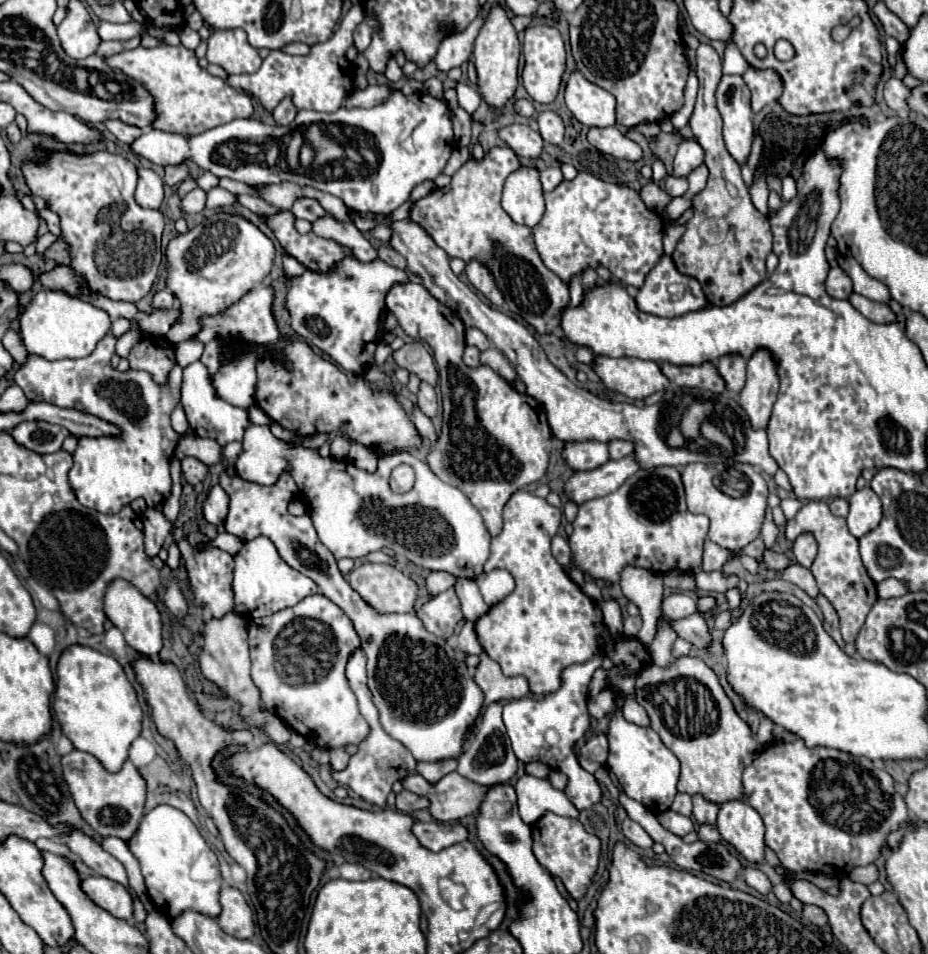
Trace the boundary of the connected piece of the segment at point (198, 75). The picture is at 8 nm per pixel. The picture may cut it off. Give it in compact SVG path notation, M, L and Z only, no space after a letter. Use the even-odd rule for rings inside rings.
M162 43L154 49L126 49L106 57L106 65L120 67L122 73L138 79L154 95L158 115L154 121L154 129L180 135L200 135L210 127L218 127L222 123L252 115L252 99L244 91L230 87L226 79L214 77L206 69L202 69L194 51L182 45L172 47Z

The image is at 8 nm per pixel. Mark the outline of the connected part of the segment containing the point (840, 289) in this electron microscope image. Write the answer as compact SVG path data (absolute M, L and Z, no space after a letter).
M834 267L828 271L826 291L834 299L848 299L852 293L852 279L840 267Z

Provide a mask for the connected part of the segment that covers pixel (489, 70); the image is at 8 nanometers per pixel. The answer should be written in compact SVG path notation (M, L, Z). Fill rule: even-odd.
M492 5L474 43L474 65L478 71L478 87L486 103L502 107L514 95L518 85L518 57L520 57L520 41L516 37L512 21L504 7Z

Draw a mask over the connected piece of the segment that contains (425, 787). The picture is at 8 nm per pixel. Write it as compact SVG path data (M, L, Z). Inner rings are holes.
M456 771L448 773L436 785L428 783L420 775L408 775L402 779L402 787L406 791L428 797L430 811L438 821L458 821L470 813L476 813L486 791L490 789L478 783L470 783Z

